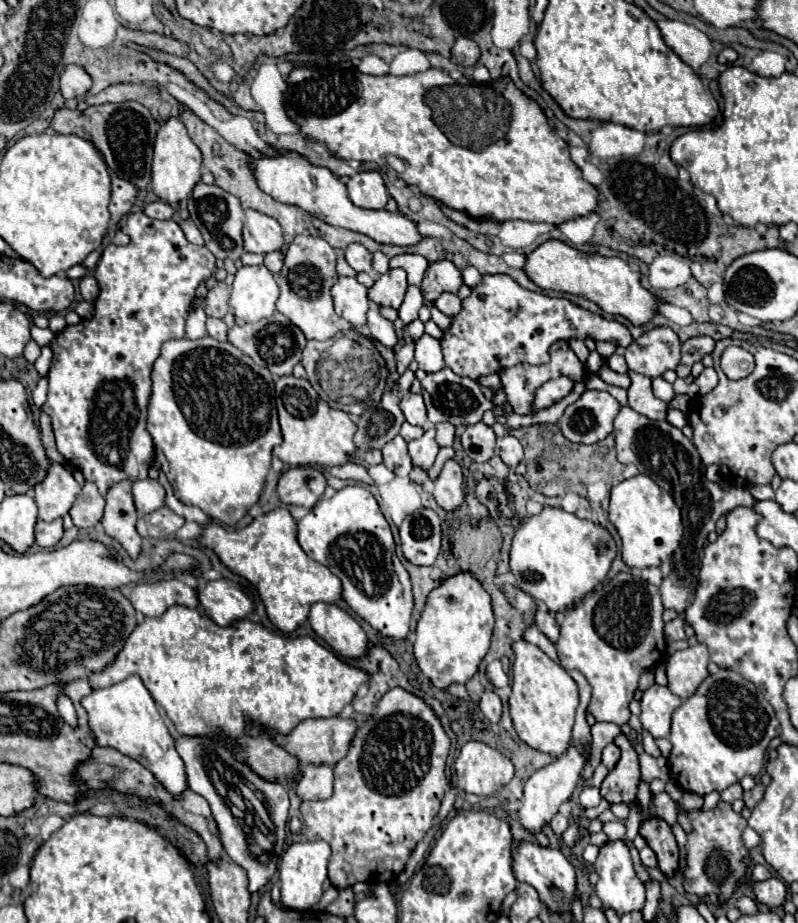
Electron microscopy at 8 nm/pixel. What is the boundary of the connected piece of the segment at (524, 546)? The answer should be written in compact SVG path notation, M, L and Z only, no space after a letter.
M544 507L540 515L524 519L518 527L510 551L510 571L524 593L556 613L576 605L586 593L604 581L614 557L616 543L606 527L580 519L558 507Z

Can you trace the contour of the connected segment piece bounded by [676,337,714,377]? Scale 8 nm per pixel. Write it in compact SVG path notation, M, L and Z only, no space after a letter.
M694 337L694 339L688 339L682 345L682 359L680 359L680 365L676 369L678 377L690 375L692 365L696 361L700 361L706 353L712 353L712 349L714 349L714 339L710 339L710 337Z

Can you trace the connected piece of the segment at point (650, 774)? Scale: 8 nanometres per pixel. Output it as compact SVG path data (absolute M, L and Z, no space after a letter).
M648 753L640 755L640 771L642 771L642 779L644 781L652 781L652 779L670 780L670 769L668 759L660 756L658 759L650 757Z

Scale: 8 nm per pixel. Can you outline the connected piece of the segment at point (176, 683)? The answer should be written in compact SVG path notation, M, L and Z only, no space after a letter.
M172 605L172 609L168 609L160 617L146 617L144 623L140 623L132 631L116 661L106 671L94 673L88 681L92 689L98 689L118 683L128 675L142 677L146 689L150 691L154 701L166 711L168 719L180 735L204 735L222 739L218 737L220 733L226 737L234 737L240 745L240 751L236 753L238 759L246 761L260 777L268 781L288 781L288 773L292 773L298 763L286 761L286 753L282 751L282 747L272 743L270 731L266 731L262 737L246 737L246 717L262 721L266 729L274 729L276 733L287 735L304 719L336 717L342 707L354 699L358 687L368 683L368 673L346 665L330 649L322 647L308 635L286 637L250 619L240 619L232 625L220 627L200 611L184 609L182 605Z

